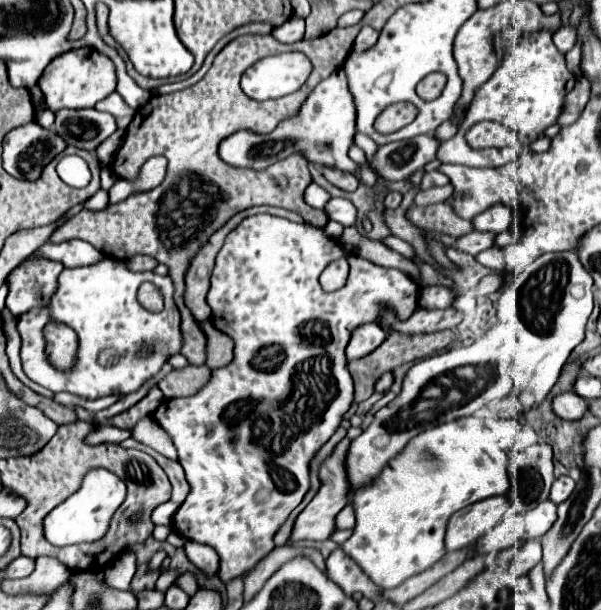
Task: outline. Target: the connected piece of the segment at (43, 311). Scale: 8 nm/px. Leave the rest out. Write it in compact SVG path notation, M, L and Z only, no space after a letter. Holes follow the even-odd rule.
M103 258L101 262L85 268L65 268L57 278L57 290L51 296L49 306L29 310L27 314L21 314L17 318L17 330L21 336L21 362L23 372L41 386L93 386L93 400L101 396L125 396L129 392L135 392L147 378L155 376L159 368L169 360L169 356L177 354L181 350L181 330L179 330L179 310L173 302L173 284L169 276L161 276L161 292L165 292L165 308L159 314L147 312L139 302L135 290L139 284L153 280L153 272L131 272L125 262L115 258ZM49 322L67 324L73 328L79 336L79 350L77 350L77 362L69 370L57 370L45 352L45 336L39 336L43 328Z

